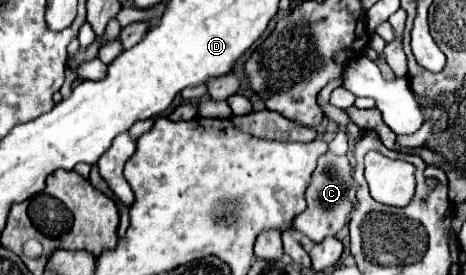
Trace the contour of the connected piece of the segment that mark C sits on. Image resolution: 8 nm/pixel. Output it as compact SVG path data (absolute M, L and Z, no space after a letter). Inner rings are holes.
M326 152L318 158L318 166L312 174L312 182L306 190L306 202L308 208L294 218L294 228L306 234L314 244L322 242L328 236L336 236L344 224L350 220L350 212L356 208L358 198L358 184L352 178L352 166L348 156L336 156L332 152Z

